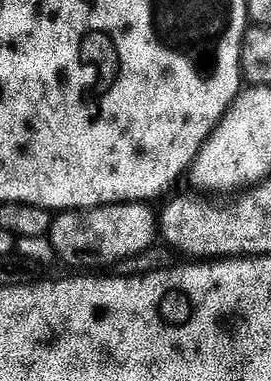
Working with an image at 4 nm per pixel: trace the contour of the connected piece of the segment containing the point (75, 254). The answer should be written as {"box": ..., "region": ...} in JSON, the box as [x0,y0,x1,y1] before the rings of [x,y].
{"box":[48,201,159,269],"region":[[[118,201],[102,207],[87,207],[84,211],[63,211],[53,220],[53,228],[48,233],[58,260],[70,263],[73,269],[105,269],[116,263],[125,263],[136,255],[141,255],[156,239],[159,239],[159,215],[152,211],[145,201]]]}

